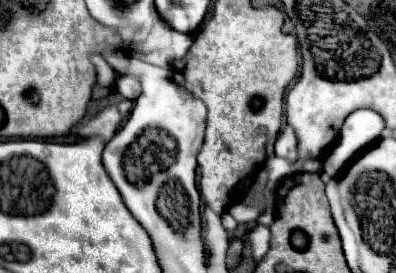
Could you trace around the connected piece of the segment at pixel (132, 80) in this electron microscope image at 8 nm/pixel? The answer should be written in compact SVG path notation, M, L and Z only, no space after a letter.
M120 75L116 79L116 91L120 95L130 95L130 99L136 99L140 95L140 81L132 75Z

